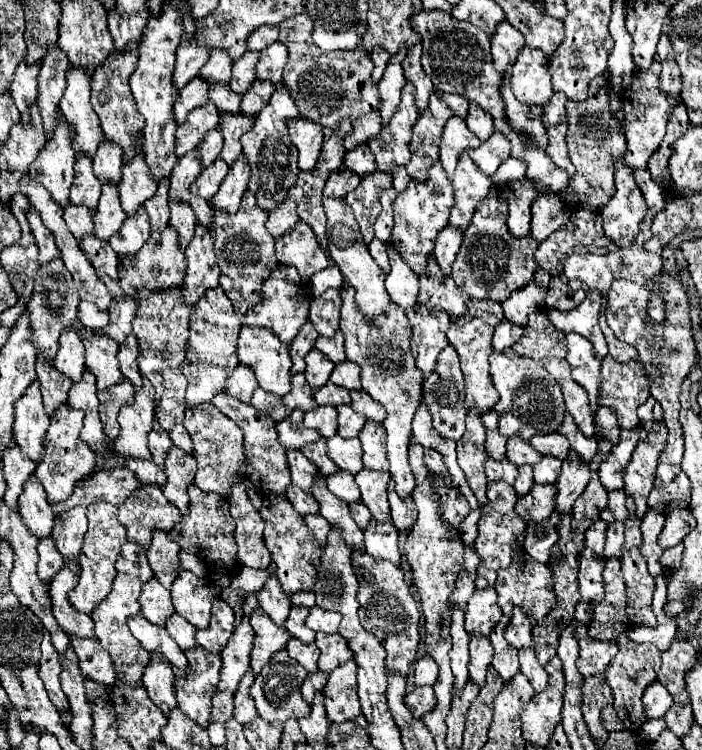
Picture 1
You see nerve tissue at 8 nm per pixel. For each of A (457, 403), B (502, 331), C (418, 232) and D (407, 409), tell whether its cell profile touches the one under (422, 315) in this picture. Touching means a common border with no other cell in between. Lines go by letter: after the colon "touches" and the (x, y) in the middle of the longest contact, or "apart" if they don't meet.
A: touches (437, 362)
B: apart
C: apart
D: touches (410, 344)

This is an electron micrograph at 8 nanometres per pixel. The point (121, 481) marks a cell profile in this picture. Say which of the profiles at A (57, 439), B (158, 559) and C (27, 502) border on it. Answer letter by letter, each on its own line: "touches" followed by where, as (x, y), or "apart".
A: touches (67, 498)
B: apart
C: touches (52, 510)

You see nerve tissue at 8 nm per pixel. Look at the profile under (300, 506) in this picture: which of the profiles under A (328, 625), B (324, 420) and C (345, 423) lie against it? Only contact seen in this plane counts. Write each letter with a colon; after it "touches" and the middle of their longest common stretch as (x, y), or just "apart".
A: apart
B: apart
C: apart

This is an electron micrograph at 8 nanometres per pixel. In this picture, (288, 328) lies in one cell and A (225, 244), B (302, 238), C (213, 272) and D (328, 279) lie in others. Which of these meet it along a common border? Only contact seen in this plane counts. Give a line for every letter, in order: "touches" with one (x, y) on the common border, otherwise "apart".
A: touches (260, 291)
B: touches (296, 270)
C: apart
D: touches (308, 289)

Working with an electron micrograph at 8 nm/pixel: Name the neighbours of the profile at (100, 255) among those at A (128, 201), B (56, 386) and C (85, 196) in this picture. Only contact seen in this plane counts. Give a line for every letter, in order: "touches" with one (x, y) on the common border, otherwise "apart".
A: apart
B: apart
C: apart

